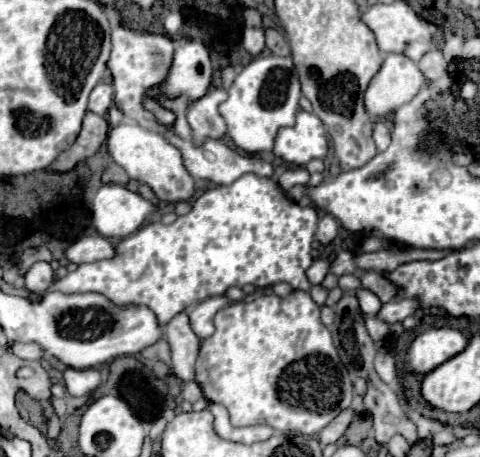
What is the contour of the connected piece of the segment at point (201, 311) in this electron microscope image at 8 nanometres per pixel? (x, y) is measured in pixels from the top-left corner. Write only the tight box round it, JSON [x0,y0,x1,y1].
[190,294,230,338]

